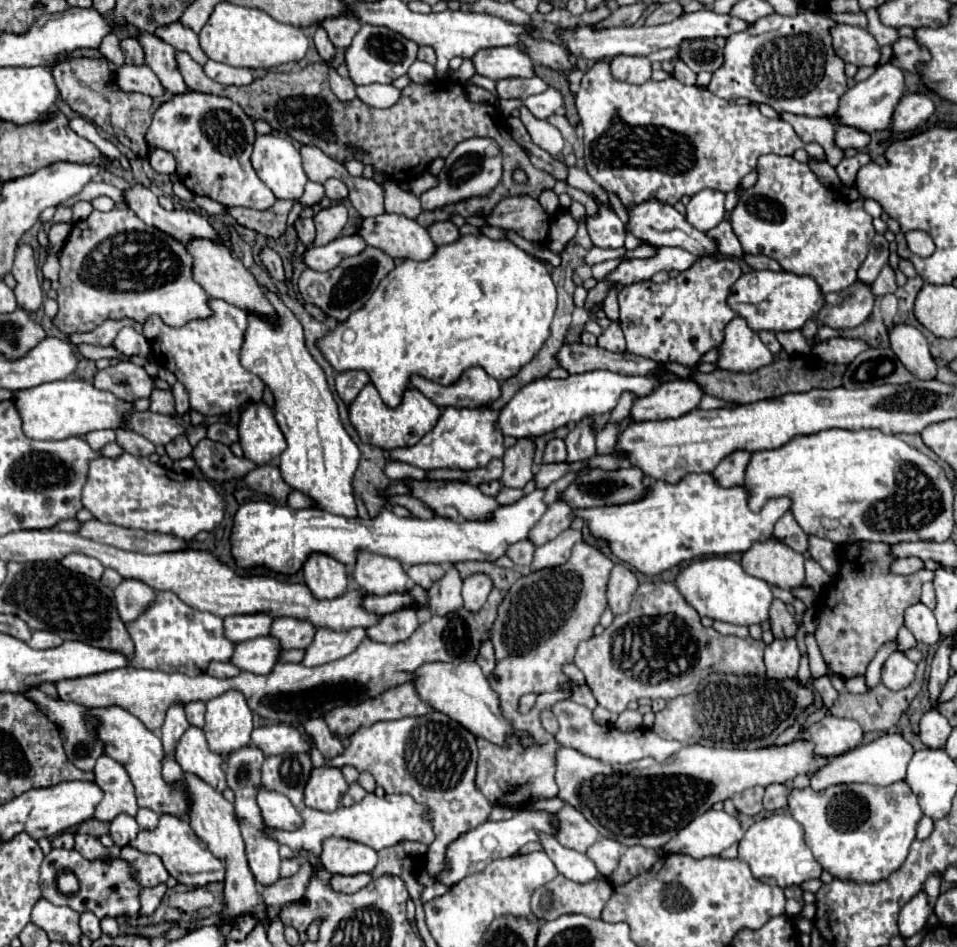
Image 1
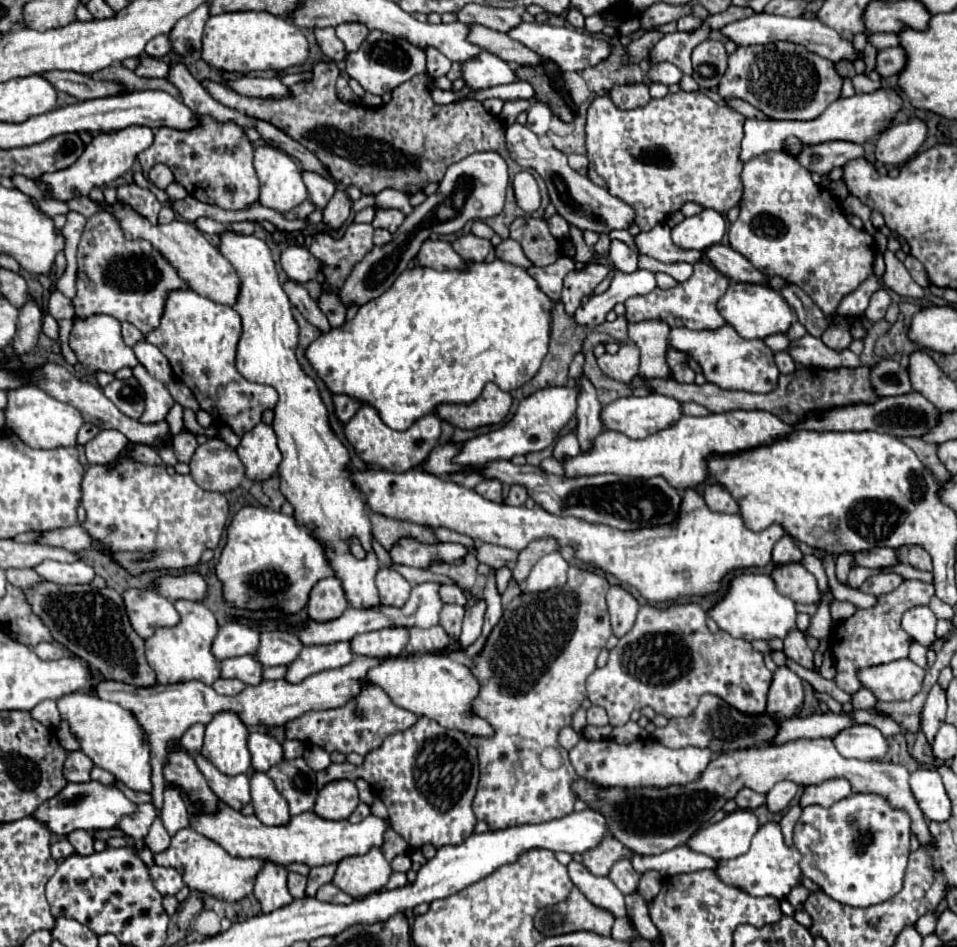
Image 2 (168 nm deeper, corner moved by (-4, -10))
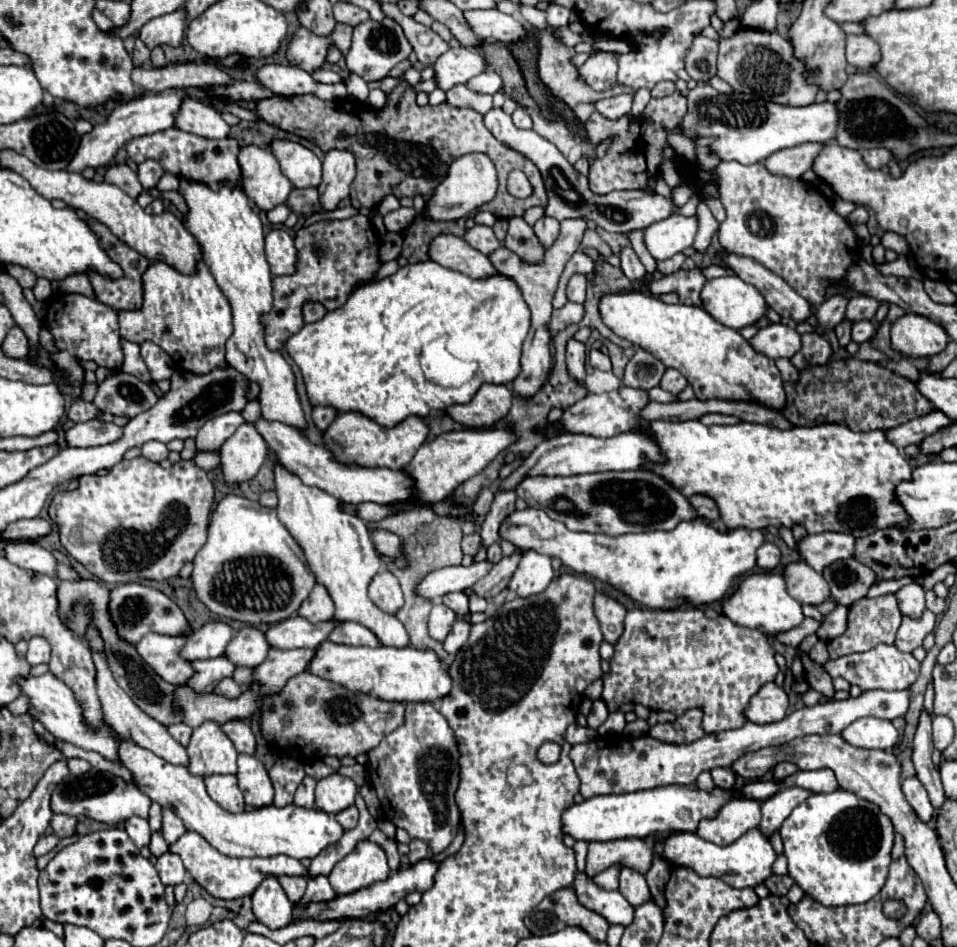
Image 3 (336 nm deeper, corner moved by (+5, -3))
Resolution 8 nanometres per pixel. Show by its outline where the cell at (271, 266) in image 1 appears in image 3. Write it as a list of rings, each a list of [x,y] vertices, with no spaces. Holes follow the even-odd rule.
[[[306,303],[304,305],[304,321],[306,323],[314,323],[314,321],[320,321],[324,315],[326,315],[326,307],[322,303]]]

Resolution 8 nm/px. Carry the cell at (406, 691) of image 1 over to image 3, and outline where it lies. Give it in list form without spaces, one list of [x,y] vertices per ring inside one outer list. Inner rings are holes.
[[[308,671],[292,677],[280,693],[274,693],[266,699],[262,699],[262,719],[260,719],[260,731],[262,737],[268,743],[280,745],[280,747],[298,747],[304,755],[336,755],[336,757],[356,757],[360,753],[366,753],[370,749],[374,749],[384,735],[392,733],[396,727],[400,727],[400,723],[404,723],[404,705],[402,703],[390,703],[390,701],[382,701],[364,693],[354,693],[348,691],[346,687],[320,679]],[[376,723],[382,723],[382,731],[374,729]]]

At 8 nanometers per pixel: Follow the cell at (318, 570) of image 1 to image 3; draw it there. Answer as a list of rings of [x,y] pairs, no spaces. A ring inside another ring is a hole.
[[[316,585],[312,589],[310,597],[298,609],[298,615],[306,617],[310,623],[320,623],[320,621],[334,619],[334,603],[332,603],[326,587]]]

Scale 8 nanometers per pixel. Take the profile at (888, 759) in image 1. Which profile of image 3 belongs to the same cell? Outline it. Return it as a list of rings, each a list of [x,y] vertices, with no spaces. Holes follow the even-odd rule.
[[[792,787],[792,789],[784,789],[778,795],[774,795],[772,799],[762,803],[762,821],[760,821],[760,831],[764,837],[770,837],[774,831],[780,829],[782,821],[792,813],[792,809],[806,801],[812,793],[800,787]]]

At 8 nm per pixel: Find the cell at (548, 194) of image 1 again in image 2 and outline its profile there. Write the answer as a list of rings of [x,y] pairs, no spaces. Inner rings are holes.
[[[553,214],[549,220],[549,230],[557,240],[563,240],[569,236],[569,224],[565,222],[565,218],[561,218],[561,214]]]

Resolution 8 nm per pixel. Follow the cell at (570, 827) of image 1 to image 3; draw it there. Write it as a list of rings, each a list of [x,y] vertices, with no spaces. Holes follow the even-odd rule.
[[[616,839],[616,841],[604,841],[604,843],[594,841],[588,847],[586,875],[594,877],[596,873],[612,865],[630,867],[646,875],[652,861],[654,861],[652,847],[644,839]]]

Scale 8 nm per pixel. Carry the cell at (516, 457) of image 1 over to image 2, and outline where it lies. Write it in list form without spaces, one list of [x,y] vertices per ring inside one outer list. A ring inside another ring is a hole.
[[[513,484],[511,490],[509,490],[509,496],[507,496],[505,504],[509,504],[509,506],[525,506],[527,498],[529,498],[527,490],[523,486],[519,486],[519,484]]]

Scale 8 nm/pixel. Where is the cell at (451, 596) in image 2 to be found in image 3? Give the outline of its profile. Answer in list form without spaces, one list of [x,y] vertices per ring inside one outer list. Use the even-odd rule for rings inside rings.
[[[460,591],[460,593],[448,593],[444,595],[442,603],[446,607],[450,607],[452,611],[456,611],[458,617],[468,617],[470,615],[470,609],[468,609],[468,597]]]

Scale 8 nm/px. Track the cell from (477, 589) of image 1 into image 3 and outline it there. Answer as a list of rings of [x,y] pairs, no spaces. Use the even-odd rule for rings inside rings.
[[[456,619],[452,631],[448,633],[448,637],[444,641],[444,651],[446,653],[456,653],[466,643],[468,633],[470,633],[470,623],[464,621],[464,619]]]

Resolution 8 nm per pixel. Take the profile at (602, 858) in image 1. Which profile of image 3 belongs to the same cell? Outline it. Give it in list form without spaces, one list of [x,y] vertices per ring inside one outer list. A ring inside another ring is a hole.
[[[622,869],[620,871],[620,893],[628,899],[628,903],[632,903],[634,907],[644,905],[646,901],[650,901],[650,889],[648,883],[644,879],[642,873],[632,871],[632,869]]]

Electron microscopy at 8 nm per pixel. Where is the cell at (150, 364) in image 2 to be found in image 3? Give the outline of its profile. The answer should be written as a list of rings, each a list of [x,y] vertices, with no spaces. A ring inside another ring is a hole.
[[[144,341],[140,345],[140,349],[142,349],[142,359],[146,361],[154,381],[162,381],[162,379],[170,379],[172,377],[174,363],[172,363],[172,357],[162,347],[158,347],[152,341]]]

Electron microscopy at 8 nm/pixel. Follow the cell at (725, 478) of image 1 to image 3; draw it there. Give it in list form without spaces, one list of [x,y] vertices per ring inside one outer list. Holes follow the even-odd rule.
[[[694,495],[694,497],[690,497],[690,503],[692,503],[692,507],[696,509],[696,513],[698,513],[702,519],[712,521],[712,523],[720,523],[718,507],[716,507],[716,503],[714,503],[710,497]]]

